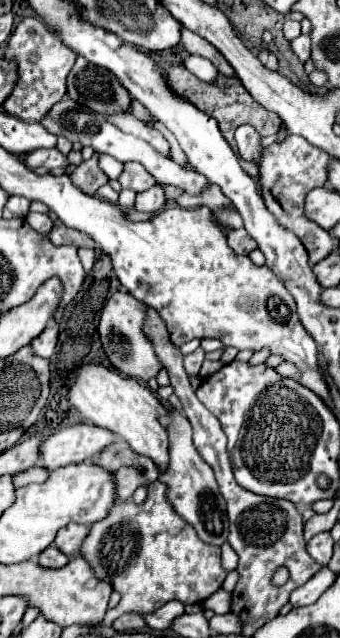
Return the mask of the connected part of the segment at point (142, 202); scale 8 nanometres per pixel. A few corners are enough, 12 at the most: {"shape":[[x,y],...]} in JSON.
{"shape":[[161,185],[137,193],[137,211],[157,213],[167,205]]}

